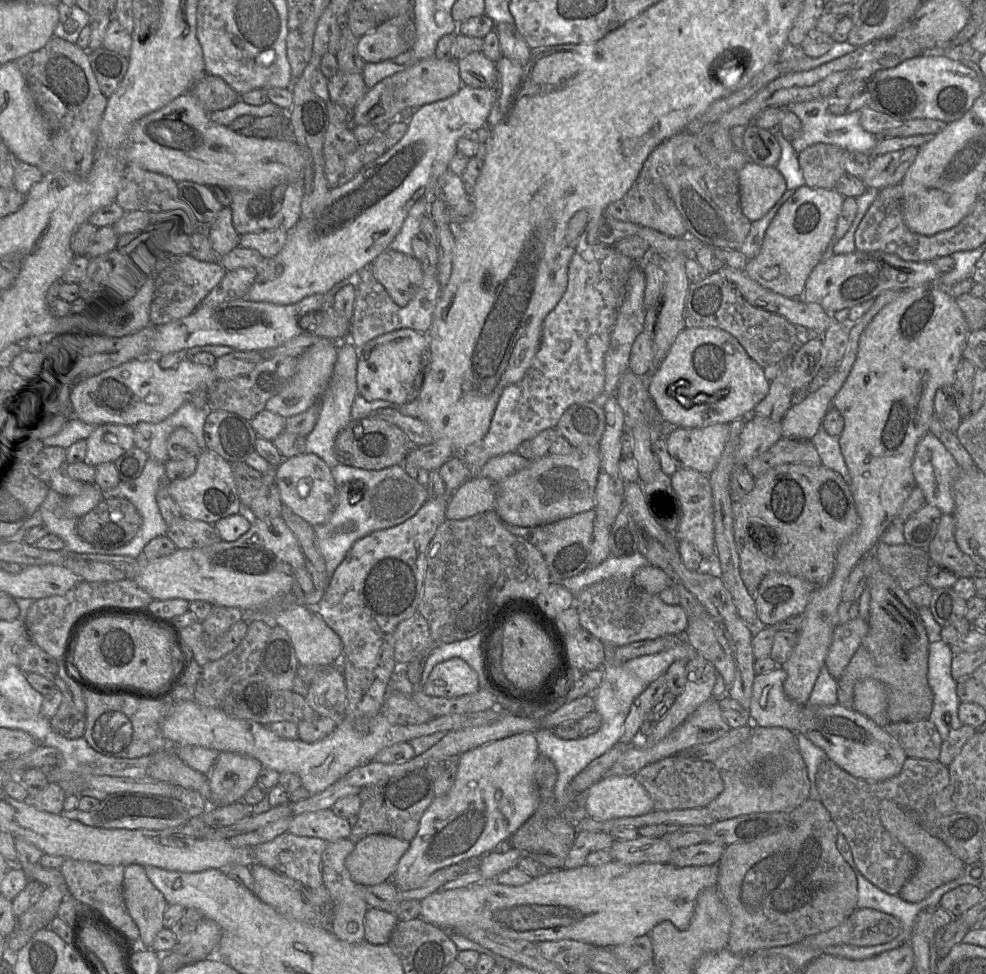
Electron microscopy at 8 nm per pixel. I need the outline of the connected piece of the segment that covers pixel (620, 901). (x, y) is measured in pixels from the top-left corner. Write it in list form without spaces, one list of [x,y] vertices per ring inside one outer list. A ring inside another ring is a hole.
[[[612,860],[600,866],[589,866],[584,864],[573,869],[558,868],[552,869],[545,874],[532,878],[532,880],[521,886],[509,886],[498,883],[496,880],[481,881],[470,884],[466,887],[451,890],[437,890],[421,900],[420,917],[427,922],[433,923],[444,930],[453,930],[458,925],[472,925],[488,930],[504,938],[514,940],[526,940],[533,943],[543,941],[558,940],[578,940],[601,948],[613,948],[614,946],[623,944],[635,937],[649,935],[650,931],[660,922],[668,920],[679,930],[688,928],[694,913],[695,902],[698,894],[705,888],[717,886],[718,881],[718,865],[705,866],[685,866],[677,867],[671,863],[641,863],[641,864],[625,864]]]

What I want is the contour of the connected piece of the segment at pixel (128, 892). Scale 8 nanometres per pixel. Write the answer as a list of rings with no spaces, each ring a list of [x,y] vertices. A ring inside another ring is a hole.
[[[139,864],[125,866],[123,894],[128,912],[140,931],[140,947],[152,948],[154,938],[164,928],[167,901]]]

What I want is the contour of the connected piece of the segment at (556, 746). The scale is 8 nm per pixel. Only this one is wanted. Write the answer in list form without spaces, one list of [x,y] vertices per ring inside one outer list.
[[[604,654],[603,678],[600,686],[592,694],[595,711],[602,717],[599,730],[589,736],[579,737],[573,740],[564,740],[554,734],[552,729],[539,728],[534,732],[538,750],[550,758],[557,770],[557,780],[554,786],[554,795],[561,807],[561,815],[575,828],[575,826],[587,815],[584,804],[584,792],[573,795],[570,783],[589,763],[604,754],[617,744],[623,735],[625,719],[634,700],[647,688],[650,683],[645,683],[637,676],[628,672],[623,664],[607,662]]]

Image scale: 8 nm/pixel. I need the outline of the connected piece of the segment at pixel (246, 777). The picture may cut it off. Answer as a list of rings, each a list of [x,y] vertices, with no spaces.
[[[219,752],[208,773],[212,792],[209,807],[241,801],[245,793],[257,783],[262,767],[256,758],[233,752]]]

